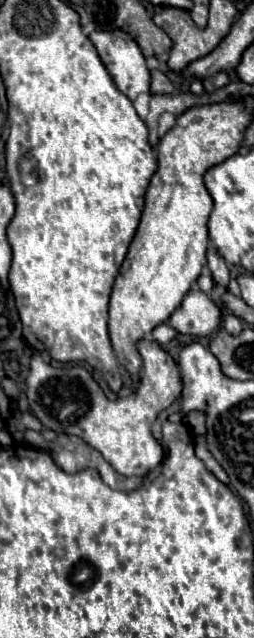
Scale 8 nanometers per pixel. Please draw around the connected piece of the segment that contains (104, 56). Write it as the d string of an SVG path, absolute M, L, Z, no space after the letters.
M95 31L95 33L89 35L89 39L97 47L103 65L107 67L109 75L113 77L113 81L115 81L115 85L121 93L125 93L131 101L139 93L149 93L151 75L149 75L149 69L145 65L145 57L143 57L139 45L125 31Z

